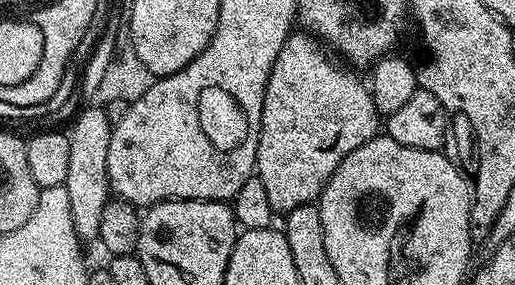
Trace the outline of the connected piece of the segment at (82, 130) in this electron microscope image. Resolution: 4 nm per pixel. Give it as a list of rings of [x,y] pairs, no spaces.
[[[90,107],[76,119],[69,132],[68,176],[65,187],[72,204],[73,226],[79,240],[97,240],[100,229],[100,215],[110,197],[107,179],[108,146],[111,143],[113,126],[108,120],[105,108]]]

